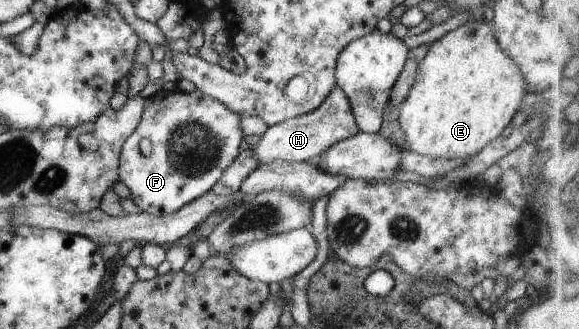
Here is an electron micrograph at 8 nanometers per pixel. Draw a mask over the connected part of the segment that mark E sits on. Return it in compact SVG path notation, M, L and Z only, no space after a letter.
M476 19L468 20L466 24L462 24L456 30L452 30L452 32L448 32L439 40L432 42L428 54L419 62L417 80L414 82L412 88L410 88L406 101L398 107L398 121L407 141L407 150L432 159L468 159L480 153L492 140L502 135L504 129L511 124L515 114L525 105L528 100L526 90L527 84L525 83L522 72L514 64L513 60L502 51L502 48L498 46L498 42L492 33L491 24L486 20L483 22L478 22Z

